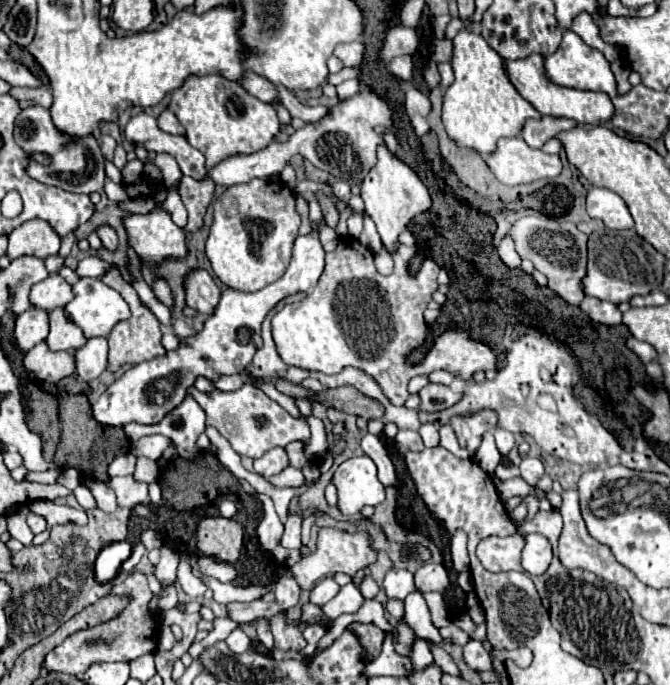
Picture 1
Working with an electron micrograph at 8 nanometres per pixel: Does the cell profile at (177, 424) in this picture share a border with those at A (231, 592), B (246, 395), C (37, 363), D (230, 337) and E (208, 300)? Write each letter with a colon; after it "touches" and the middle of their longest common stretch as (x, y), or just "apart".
A: apart
B: touches (199, 407)
C: apart
D: touches (169, 412)
E: apart

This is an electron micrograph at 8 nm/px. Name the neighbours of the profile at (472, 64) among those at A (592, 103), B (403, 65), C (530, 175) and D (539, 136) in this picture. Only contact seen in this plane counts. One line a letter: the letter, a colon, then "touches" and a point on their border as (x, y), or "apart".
A: touches (517, 89)
B: apart
C: touches (497, 142)
D: touches (525, 120)

